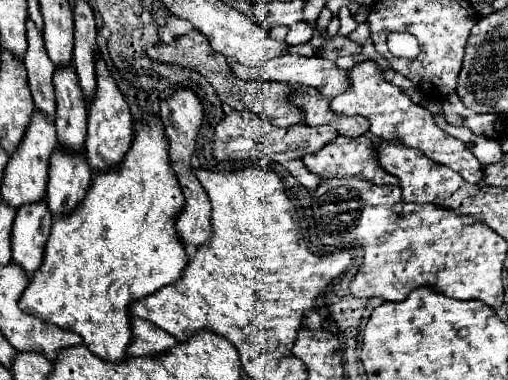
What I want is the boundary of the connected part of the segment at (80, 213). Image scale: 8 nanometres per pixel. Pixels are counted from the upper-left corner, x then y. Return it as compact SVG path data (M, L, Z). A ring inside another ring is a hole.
M157 119L151 127L137 121L133 145L123 163L111 173L97 173L83 203L71 215L63 215L53 221L43 265L31 277L29 287L19 299L21 311L81 335L89 351L109 363L125 361L127 347L131 345L129 305L161 287L177 283L189 263L183 243L175 233L175 215L181 207L183 195L175 179L175 171L171 171L161 121Z

